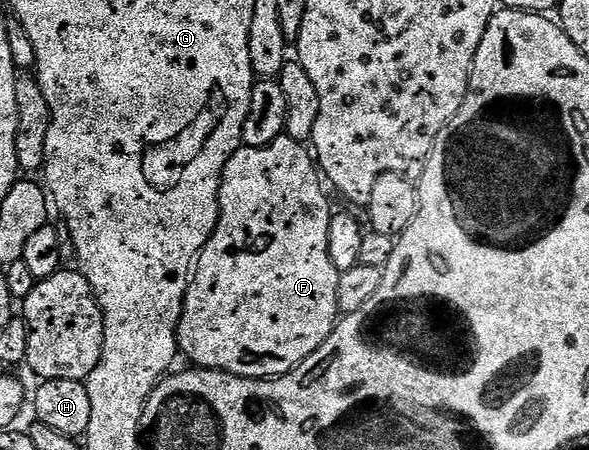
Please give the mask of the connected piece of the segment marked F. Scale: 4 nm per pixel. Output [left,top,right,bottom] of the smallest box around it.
[177,134,341,380]

